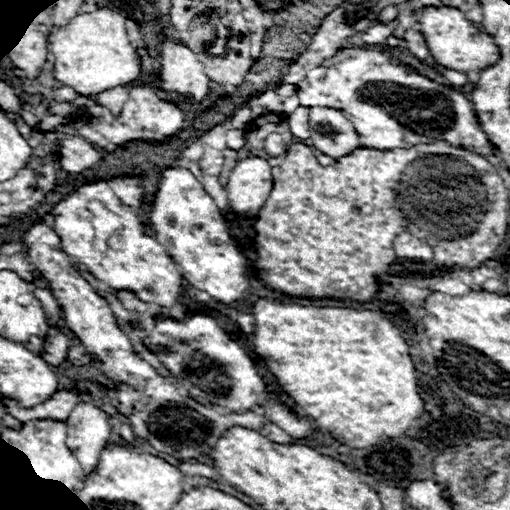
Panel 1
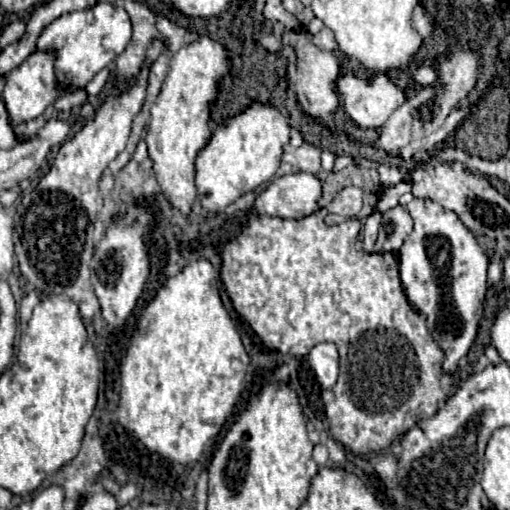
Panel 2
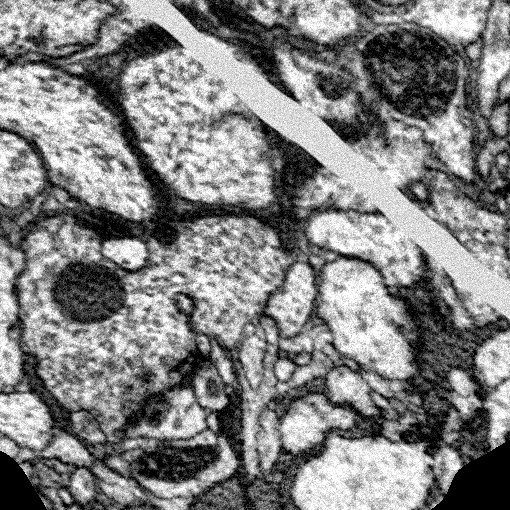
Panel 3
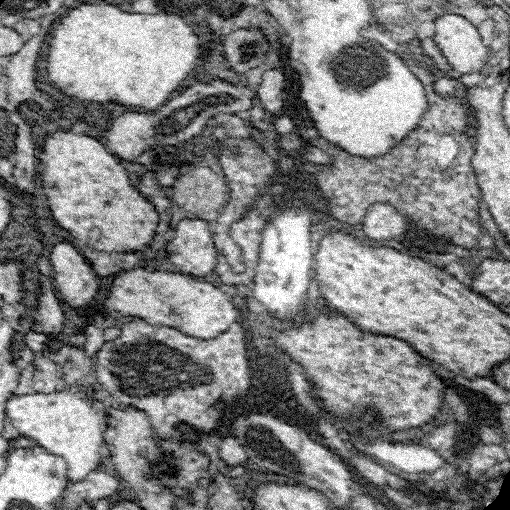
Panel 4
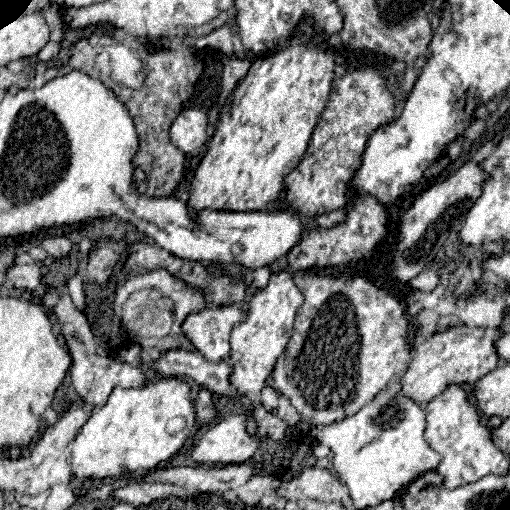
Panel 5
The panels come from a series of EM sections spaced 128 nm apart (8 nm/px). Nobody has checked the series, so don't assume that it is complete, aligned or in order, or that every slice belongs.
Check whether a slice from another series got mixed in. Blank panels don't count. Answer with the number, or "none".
none

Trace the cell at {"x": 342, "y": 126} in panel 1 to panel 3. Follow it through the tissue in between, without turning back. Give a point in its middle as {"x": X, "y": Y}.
{"x": 208, "y": 384}

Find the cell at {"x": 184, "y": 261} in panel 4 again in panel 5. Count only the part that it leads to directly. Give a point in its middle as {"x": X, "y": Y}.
{"x": 207, "y": 331}

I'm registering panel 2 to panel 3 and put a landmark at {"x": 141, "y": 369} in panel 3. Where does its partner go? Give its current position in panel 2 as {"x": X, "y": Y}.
{"x": 419, "y": 279}

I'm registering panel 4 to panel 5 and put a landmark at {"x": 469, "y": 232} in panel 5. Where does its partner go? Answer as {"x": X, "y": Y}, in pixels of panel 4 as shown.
{"x": 298, "y": 506}

